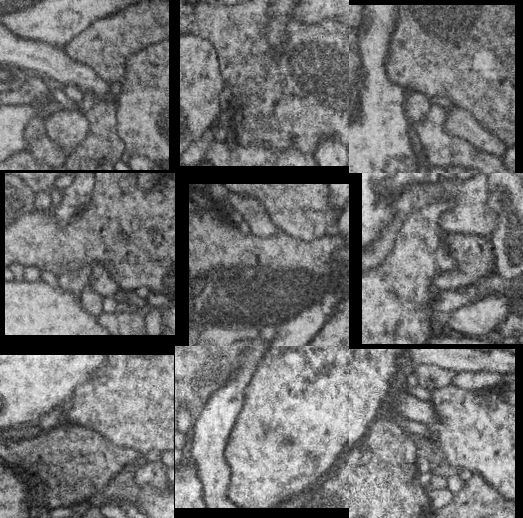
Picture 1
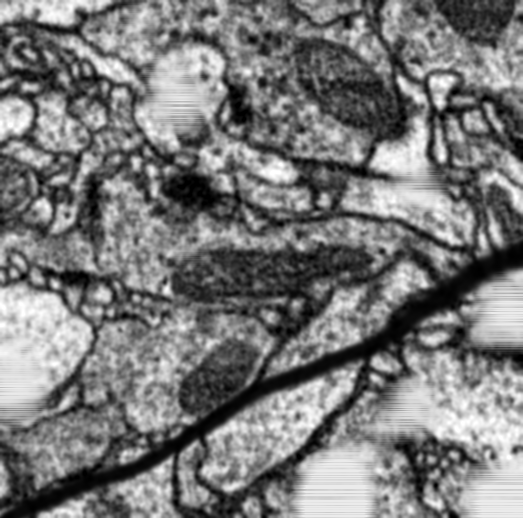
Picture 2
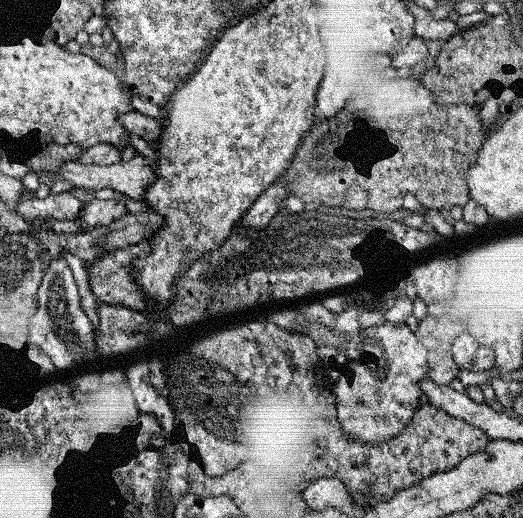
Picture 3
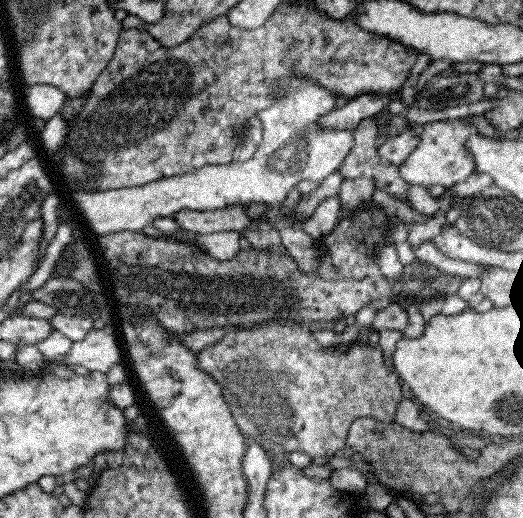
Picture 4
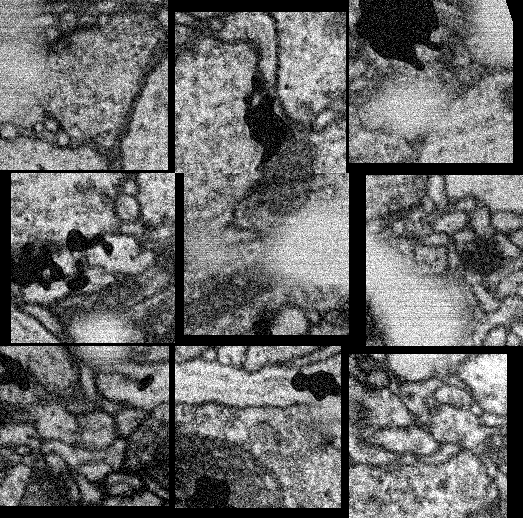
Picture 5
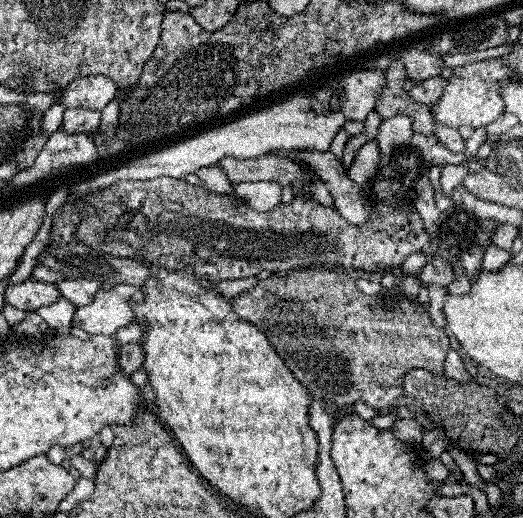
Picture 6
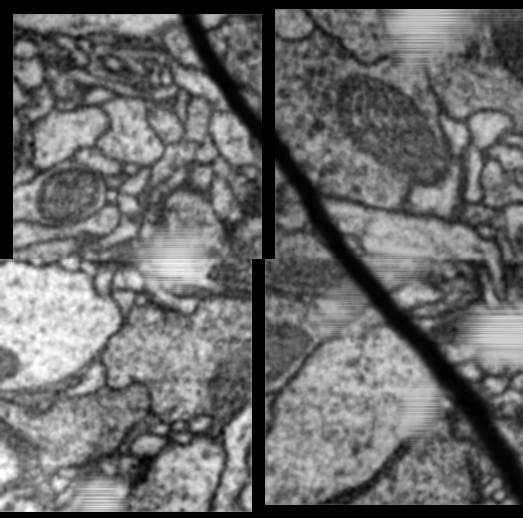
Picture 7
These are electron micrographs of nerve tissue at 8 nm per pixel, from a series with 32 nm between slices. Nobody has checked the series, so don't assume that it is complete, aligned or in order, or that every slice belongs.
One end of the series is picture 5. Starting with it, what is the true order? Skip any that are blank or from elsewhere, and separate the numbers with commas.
5, 6, 4, 7, 2, 3, 1

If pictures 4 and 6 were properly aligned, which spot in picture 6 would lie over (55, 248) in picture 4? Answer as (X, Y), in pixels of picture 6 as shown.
(55, 207)

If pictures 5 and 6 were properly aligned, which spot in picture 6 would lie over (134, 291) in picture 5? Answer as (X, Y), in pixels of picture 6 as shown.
(117, 268)

